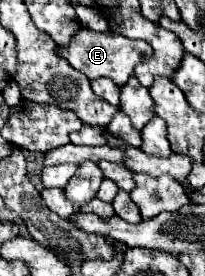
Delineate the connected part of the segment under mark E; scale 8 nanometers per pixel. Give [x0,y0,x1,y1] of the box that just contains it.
[58,29,152,87]

